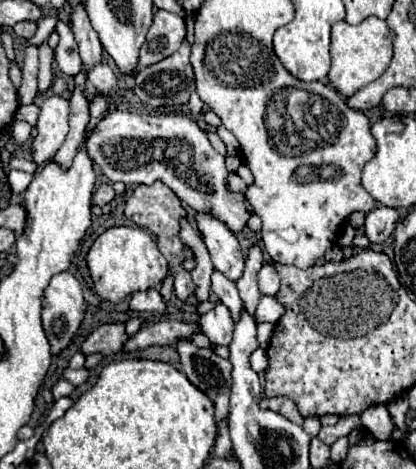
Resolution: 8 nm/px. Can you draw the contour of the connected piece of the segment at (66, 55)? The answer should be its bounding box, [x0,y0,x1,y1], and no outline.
[54,35,82,75]

